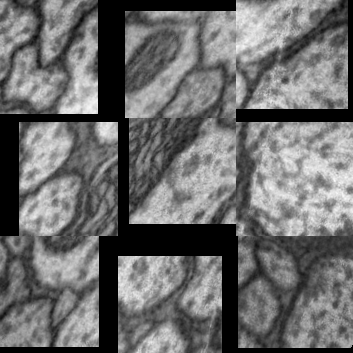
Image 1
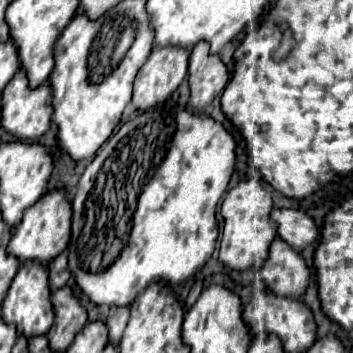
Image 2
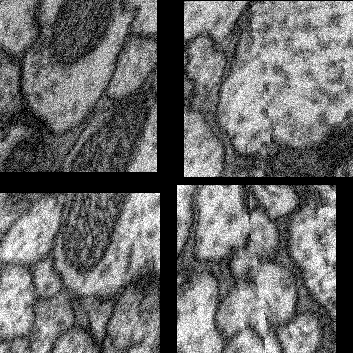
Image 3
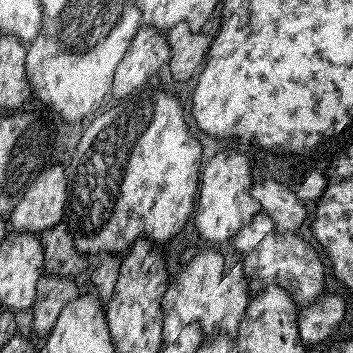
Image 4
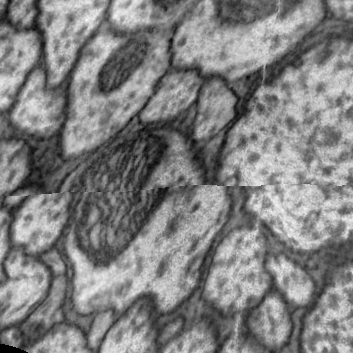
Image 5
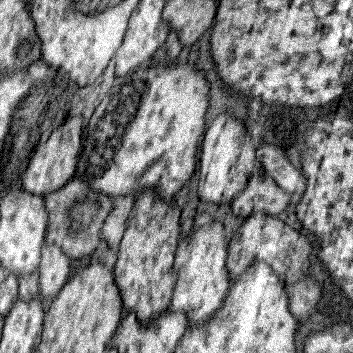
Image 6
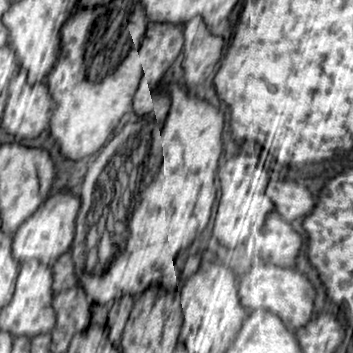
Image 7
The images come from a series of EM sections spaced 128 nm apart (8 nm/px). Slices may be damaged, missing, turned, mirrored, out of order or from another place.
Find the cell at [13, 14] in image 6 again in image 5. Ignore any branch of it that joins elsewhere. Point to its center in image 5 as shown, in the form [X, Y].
[39, 113]

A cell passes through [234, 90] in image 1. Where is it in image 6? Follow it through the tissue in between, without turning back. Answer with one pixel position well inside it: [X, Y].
[191, 16]

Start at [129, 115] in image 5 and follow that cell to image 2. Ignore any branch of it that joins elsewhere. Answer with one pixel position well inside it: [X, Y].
[87, 114]

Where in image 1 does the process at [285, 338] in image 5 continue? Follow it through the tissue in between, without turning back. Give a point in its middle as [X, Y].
[256, 307]

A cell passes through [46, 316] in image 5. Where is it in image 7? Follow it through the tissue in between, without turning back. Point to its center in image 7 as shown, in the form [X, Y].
[72, 309]

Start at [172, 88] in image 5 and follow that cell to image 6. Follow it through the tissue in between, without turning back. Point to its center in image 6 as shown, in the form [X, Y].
[147, 32]

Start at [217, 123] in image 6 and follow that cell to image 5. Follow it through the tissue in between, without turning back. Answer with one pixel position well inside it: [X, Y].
[237, 281]

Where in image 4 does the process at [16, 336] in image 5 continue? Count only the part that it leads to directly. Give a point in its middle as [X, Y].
[25, 319]

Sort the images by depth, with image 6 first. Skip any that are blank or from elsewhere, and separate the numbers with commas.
6, 4, 3, 7, 2, 1, 5

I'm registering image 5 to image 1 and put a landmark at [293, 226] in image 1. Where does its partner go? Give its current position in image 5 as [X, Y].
[308, 217]

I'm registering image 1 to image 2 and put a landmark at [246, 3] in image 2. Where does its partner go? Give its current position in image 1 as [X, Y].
[285, 19]

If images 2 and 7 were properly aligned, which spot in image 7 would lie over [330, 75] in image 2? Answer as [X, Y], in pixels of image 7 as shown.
[329, 62]

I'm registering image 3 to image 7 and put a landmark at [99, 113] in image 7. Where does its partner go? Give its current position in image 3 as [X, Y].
[78, 107]

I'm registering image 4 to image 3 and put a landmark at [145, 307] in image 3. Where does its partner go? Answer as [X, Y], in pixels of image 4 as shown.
[152, 290]

